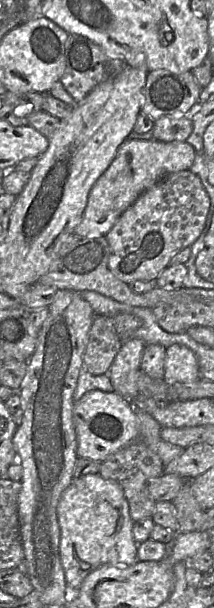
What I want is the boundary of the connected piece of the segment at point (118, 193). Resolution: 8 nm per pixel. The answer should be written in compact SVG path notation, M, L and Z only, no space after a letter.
M126 139L118 148L107 170L91 188L82 220L74 233L84 237L106 236L122 213L143 192L166 175L189 170L194 162L195 154L196 151L187 141L162 142Z

